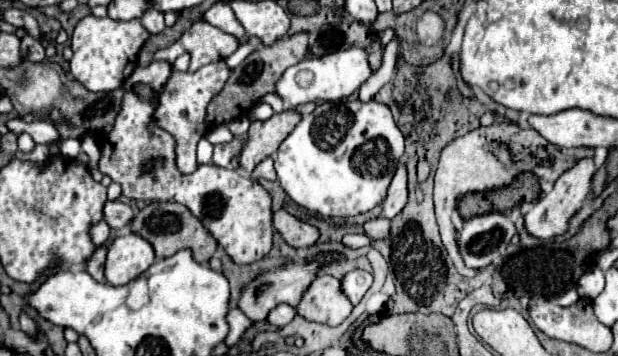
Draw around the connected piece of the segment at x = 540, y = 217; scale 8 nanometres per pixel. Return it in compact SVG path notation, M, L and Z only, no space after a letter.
M584 157L580 161L576 161L576 165L568 171L564 171L552 191L538 199L532 209L526 211L526 229L530 235L534 237L540 237L540 239L552 239L556 235L562 235L566 229L568 229L568 219L582 207L582 203L586 201L588 193L590 193L590 187L592 187L592 175L596 171L596 165L594 165L594 159L592 157Z

